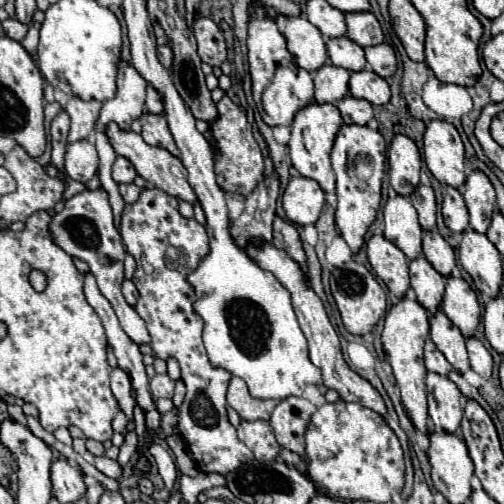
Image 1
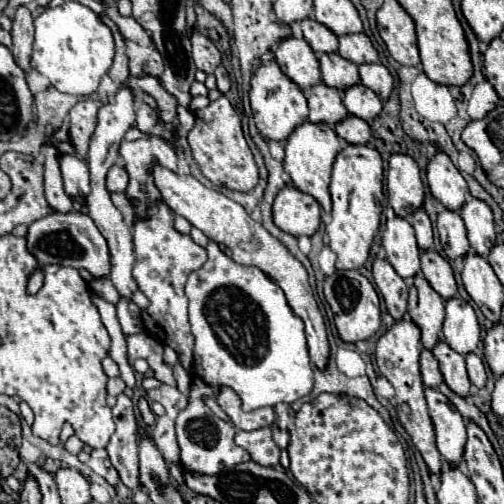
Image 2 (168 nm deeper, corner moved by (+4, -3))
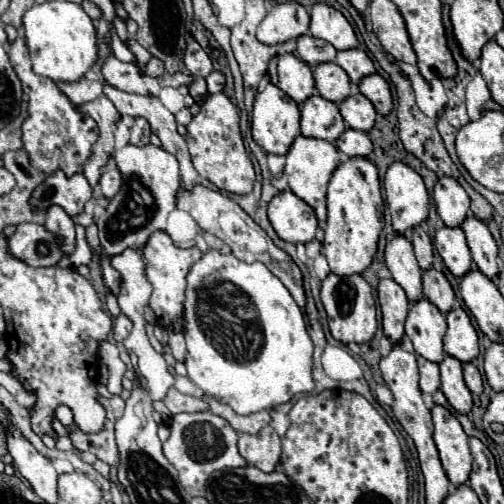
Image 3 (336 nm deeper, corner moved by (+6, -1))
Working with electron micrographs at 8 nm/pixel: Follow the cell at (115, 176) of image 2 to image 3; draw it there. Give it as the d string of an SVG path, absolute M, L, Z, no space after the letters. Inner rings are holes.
M106 168L104 172L102 172L102 178L100 178L100 190L102 190L102 194L104 194L104 198L112 198L112 196L116 196L116 192L120 190L120 186L122 186L122 176L120 176L120 170L118 168Z

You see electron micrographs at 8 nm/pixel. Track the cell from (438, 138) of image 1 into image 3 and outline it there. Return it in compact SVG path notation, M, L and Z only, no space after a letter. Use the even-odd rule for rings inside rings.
M442 176L438 180L434 188L434 202L436 202L438 216L448 228L460 226L470 210L470 198L466 190L454 178L448 176Z

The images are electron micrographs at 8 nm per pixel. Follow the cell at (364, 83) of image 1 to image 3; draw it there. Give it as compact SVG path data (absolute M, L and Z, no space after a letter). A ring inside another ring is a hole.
M362 94L348 96L344 102L338 104L338 108L340 108L340 114L342 114L344 122L350 128L356 128L360 132L368 132L374 126L376 110L366 96L362 96Z

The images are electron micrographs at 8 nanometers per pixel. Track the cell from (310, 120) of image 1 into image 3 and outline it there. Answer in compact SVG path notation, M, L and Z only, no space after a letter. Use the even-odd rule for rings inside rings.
M298 136L286 154L284 174L288 178L288 186L298 198L302 198L316 212L322 228L326 224L326 186L328 186L334 170L340 166L340 162L342 162L340 150L332 142L318 140L318 138Z

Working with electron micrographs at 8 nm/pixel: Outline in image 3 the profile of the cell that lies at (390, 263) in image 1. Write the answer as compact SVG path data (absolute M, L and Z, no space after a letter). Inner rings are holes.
M380 280L378 284L378 302L382 312L384 336L390 344L398 344L404 338L404 322L408 316L410 300L404 296L404 290L392 280Z

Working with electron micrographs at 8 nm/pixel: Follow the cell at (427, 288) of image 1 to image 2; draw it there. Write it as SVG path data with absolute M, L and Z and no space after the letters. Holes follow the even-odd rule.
M416 274L410 282L408 314L422 330L422 344L434 348L442 332L444 298L426 282L426 278L422 278L422 274Z

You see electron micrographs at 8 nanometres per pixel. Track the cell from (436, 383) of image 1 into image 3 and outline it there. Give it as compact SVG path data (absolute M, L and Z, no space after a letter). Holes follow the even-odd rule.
M442 406L432 408L434 416L434 442L440 452L442 466L454 486L466 484L472 468L468 436L452 412Z

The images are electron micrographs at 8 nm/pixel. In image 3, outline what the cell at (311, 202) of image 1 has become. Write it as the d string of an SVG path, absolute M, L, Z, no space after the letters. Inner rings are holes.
M290 190L278 192L268 204L268 220L284 242L308 244L314 240L318 220L314 210Z

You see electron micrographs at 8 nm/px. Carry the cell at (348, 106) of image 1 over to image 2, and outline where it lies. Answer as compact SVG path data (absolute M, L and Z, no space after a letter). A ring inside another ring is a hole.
M348 114L342 122L338 122L338 126L334 126L334 130L340 138L344 138L350 144L366 144L372 136L368 122L362 118L354 118L352 114Z

